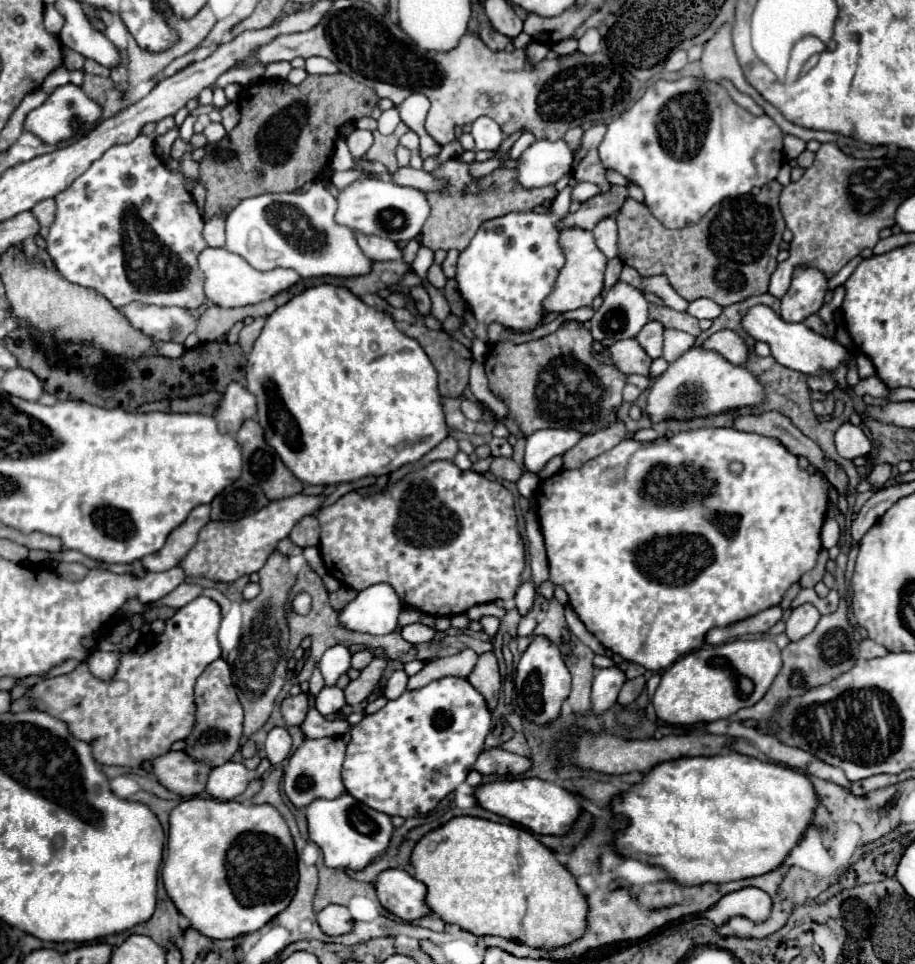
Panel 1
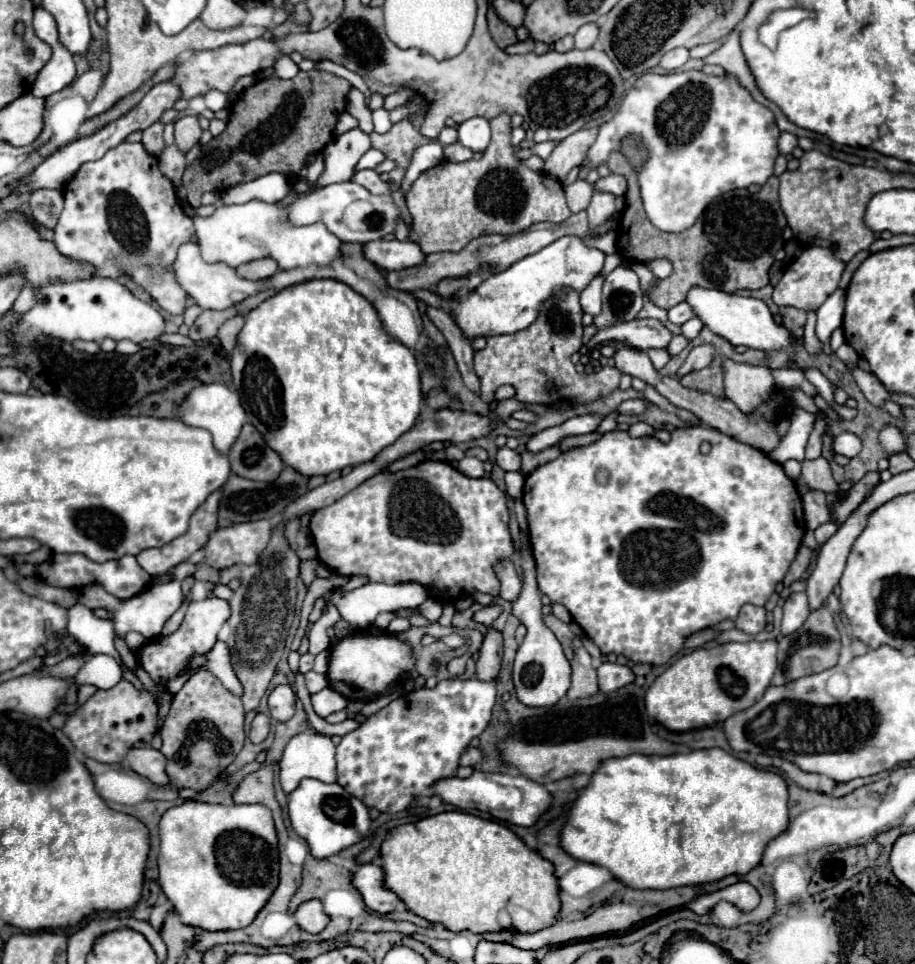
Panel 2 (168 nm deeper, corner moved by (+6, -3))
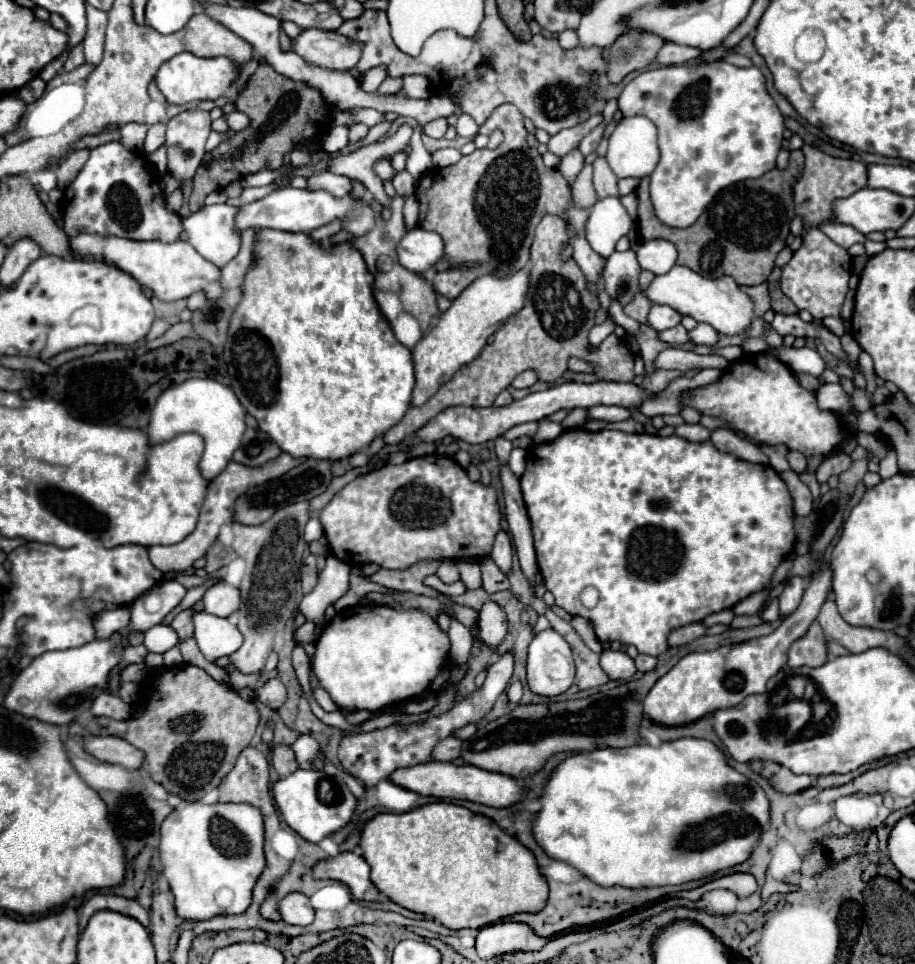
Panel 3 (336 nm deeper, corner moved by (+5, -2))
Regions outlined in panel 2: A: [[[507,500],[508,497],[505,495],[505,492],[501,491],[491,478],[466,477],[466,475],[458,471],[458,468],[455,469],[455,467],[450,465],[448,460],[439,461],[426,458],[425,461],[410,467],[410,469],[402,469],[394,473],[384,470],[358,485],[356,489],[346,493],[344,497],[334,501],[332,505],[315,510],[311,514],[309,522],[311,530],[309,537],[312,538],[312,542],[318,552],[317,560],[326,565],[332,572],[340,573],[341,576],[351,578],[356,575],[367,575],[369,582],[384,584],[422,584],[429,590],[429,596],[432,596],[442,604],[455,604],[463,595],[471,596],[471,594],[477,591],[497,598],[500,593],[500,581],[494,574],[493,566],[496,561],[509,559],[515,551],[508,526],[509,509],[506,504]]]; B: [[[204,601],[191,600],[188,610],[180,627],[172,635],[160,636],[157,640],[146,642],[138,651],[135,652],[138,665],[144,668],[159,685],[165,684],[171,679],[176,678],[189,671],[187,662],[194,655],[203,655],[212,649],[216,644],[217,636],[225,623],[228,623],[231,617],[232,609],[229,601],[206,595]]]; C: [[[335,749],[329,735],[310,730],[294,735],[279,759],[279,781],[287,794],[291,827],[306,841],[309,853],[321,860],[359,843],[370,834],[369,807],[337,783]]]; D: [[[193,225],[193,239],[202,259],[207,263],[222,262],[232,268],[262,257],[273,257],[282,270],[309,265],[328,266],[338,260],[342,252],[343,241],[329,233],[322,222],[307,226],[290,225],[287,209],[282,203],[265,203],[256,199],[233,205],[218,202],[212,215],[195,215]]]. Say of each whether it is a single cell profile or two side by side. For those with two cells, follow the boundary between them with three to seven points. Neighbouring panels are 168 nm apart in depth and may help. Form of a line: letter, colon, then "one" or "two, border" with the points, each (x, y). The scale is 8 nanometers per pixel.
A: one
B: one
C: two, border (336, 782), (323, 782), (315, 778), (304, 777), (287, 794)
D: one

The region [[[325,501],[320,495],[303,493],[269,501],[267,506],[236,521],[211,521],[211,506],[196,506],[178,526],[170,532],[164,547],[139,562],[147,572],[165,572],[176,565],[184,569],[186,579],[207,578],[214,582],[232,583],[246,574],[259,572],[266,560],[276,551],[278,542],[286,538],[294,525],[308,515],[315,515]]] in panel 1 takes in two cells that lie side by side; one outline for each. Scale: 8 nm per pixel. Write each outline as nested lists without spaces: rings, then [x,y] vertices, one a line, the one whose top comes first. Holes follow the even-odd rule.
[[[303,493],[269,501],[267,506],[236,521],[211,521],[200,529],[197,542],[179,566],[184,569],[186,579],[207,578],[214,582],[232,583],[246,574],[259,572],[266,560],[276,551],[278,542],[286,538],[294,525],[308,515],[315,515],[325,501],[320,495]]]
[[[209,505],[193,508],[186,520],[170,532],[162,549],[139,560],[144,569],[147,572],[165,572],[179,565],[180,560],[196,544],[200,529],[211,522],[210,513]]]

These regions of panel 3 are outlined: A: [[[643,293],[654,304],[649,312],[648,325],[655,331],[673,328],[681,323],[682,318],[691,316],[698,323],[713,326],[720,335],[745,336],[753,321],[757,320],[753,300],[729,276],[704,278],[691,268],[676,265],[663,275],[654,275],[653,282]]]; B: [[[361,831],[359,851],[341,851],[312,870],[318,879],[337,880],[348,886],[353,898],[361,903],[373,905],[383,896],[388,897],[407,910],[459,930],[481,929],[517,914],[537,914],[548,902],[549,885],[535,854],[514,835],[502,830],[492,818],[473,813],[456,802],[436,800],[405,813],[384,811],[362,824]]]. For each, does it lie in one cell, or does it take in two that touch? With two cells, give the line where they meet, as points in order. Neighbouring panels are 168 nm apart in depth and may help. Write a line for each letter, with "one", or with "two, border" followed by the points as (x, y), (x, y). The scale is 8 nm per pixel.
A: two, border (654, 305), (670, 305), (683, 317)
B: two, border (360, 851), (370, 868), (370, 880), (383, 895)

